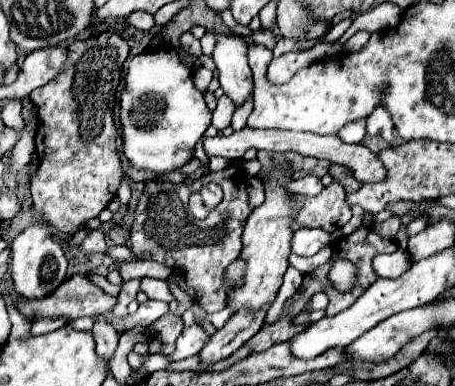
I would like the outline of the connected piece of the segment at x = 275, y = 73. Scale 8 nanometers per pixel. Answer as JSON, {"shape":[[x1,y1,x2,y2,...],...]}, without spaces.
{"shape":[[317,42,313,48,309,50,295,50,295,52,287,52,279,58,273,58,273,62,269,64,269,80,273,84,285,84,291,80,291,76,303,68,309,66,317,60,323,60,327,56,333,56,337,52,341,52,343,46,339,46,337,42,329,44,329,42]]}

